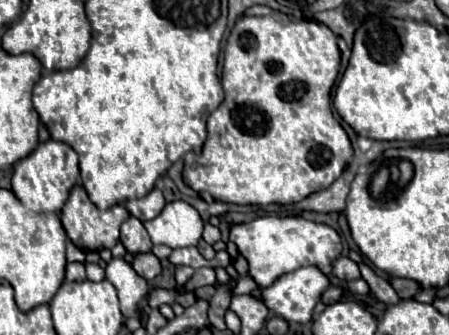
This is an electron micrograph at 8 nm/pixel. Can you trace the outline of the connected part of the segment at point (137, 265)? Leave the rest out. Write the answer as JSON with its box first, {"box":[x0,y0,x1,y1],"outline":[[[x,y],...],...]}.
{"box":[132,251,160,281],"outline":[[[148,251],[148,253],[138,253],[138,255],[134,257],[132,267],[136,269],[138,275],[142,275],[144,279],[150,281],[150,279],[154,279],[154,277],[160,273],[160,259],[158,259],[152,251]]]}

